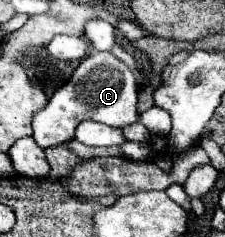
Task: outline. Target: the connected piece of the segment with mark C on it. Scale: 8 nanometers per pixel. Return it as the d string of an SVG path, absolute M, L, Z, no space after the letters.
M110 51L102 53L92 53L80 65L74 69L72 79L64 83L52 97L46 109L38 111L34 115L32 127L34 127L34 139L36 143L46 149L54 145L62 145L74 137L74 129L84 121L98 121L106 123L110 127L128 127L138 121L138 111L136 111L136 101L138 101L138 83L134 73L120 61L116 59Z

